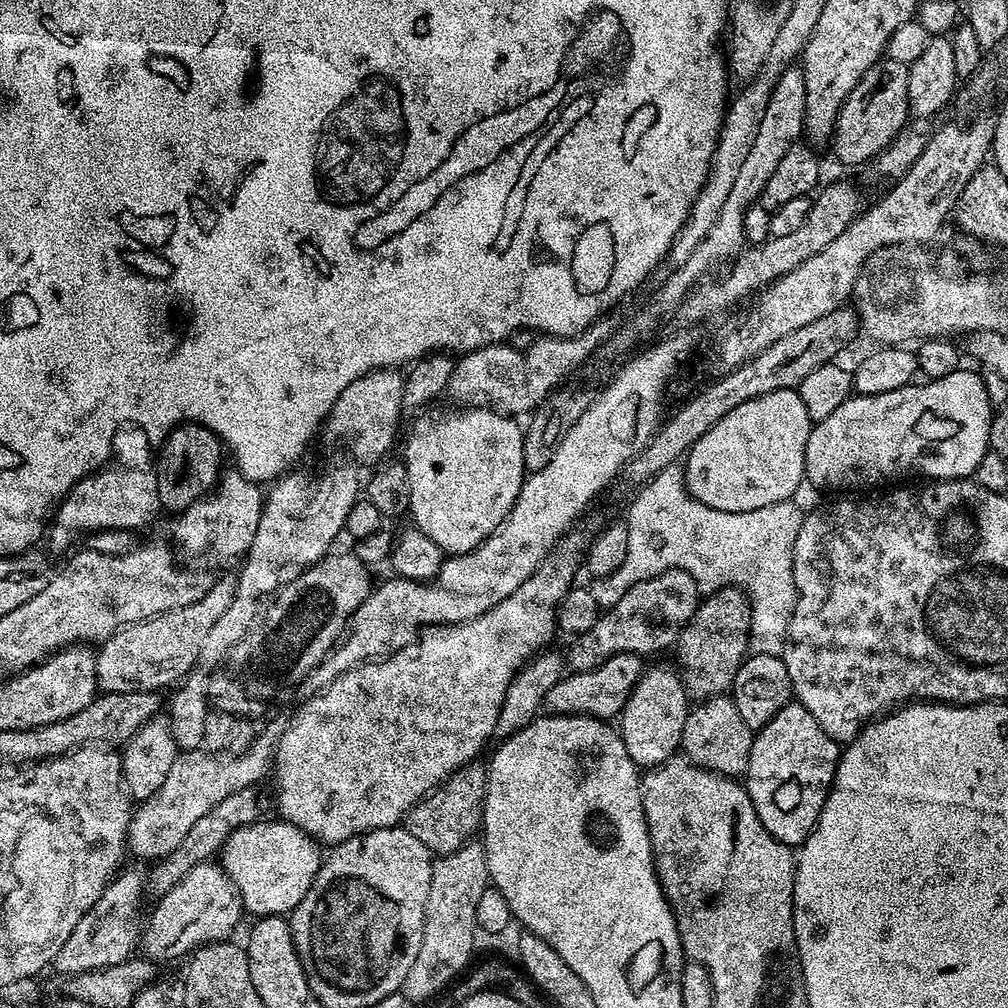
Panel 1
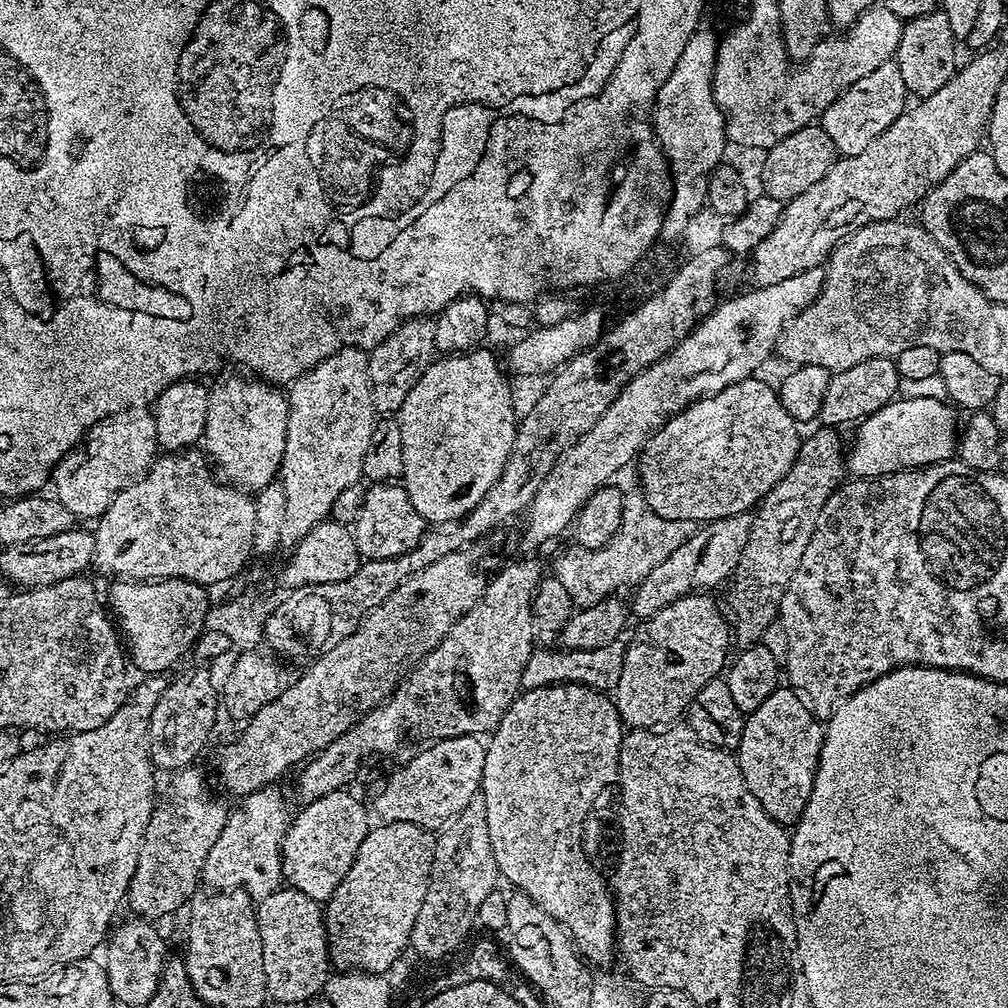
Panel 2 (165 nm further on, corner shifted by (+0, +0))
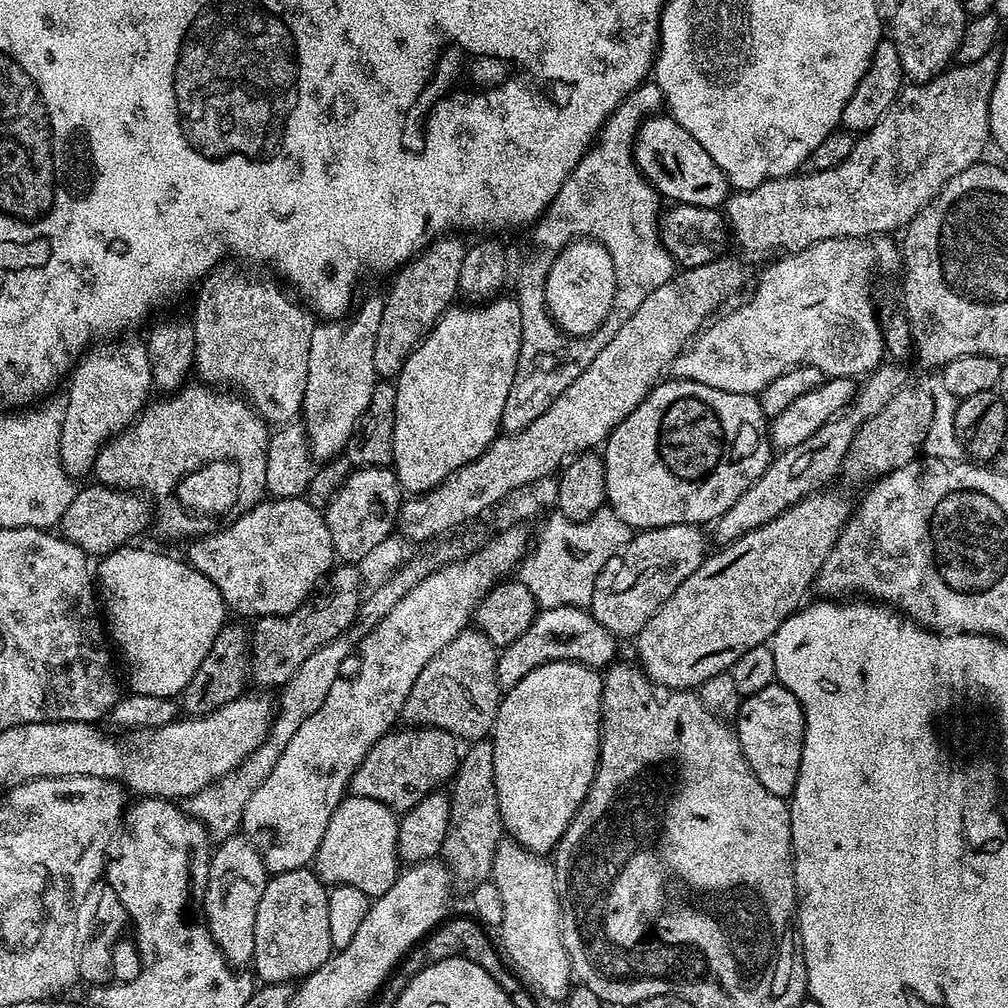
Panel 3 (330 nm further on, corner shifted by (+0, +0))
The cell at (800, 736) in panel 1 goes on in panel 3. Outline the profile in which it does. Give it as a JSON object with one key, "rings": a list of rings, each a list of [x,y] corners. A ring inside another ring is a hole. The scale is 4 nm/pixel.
{"rings":[[[779,682],[766,686],[766,690],[758,690],[758,694],[743,697],[734,717],[734,731],[758,782],[762,782],[770,794],[791,797],[798,782],[804,745],[804,708],[798,698]]]}

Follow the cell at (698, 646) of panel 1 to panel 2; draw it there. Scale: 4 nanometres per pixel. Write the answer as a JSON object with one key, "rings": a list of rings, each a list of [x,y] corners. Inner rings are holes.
{"rings":[[[820,426],[813,436],[805,435],[801,439],[796,461],[790,466],[788,473],[770,489],[766,499],[759,505],[746,550],[742,550],[742,558],[730,577],[732,589],[728,592],[728,604],[732,607],[730,620],[734,625],[734,640],[737,645],[751,646],[763,641],[765,639],[764,631],[772,623],[774,625],[777,623],[780,603],[790,586],[790,578],[794,578],[794,574],[802,562],[802,554],[806,554],[806,546],[810,546],[810,542],[814,538],[816,527],[820,525],[820,518],[824,515],[826,502],[830,502],[830,498],[836,493],[837,488],[845,483],[846,444],[844,446],[836,432],[839,431],[835,427]]]}

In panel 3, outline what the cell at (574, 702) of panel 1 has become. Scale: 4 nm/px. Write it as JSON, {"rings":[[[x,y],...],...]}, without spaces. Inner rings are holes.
{"rings":[[[569,604],[546,608],[537,611],[522,636],[507,644],[497,655],[496,681],[502,690],[518,686],[518,682],[522,682],[530,670],[542,666],[548,660],[569,660],[604,670],[617,659],[616,644],[617,637],[606,630],[606,626],[602,626],[602,622],[598,622],[598,618],[594,618],[588,608],[575,608]]]}

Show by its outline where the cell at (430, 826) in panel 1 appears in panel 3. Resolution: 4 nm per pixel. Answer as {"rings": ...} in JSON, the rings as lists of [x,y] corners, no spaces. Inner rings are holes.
{"rings":[[[404,726],[401,732],[388,731],[374,742],[353,774],[351,795],[382,802],[397,814],[406,813],[418,806],[422,798],[447,785],[455,777],[462,755],[456,745],[456,737],[444,729],[431,726]]]}

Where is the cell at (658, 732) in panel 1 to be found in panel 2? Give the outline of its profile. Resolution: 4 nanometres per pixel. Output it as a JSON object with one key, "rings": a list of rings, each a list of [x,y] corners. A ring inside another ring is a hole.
{"rings":[[[715,595],[683,596],[678,602],[670,602],[670,606],[658,610],[658,614],[639,621],[632,645],[629,643],[624,649],[622,674],[614,686],[621,724],[629,729],[656,730],[679,721],[698,690],[725,671],[730,660],[728,647],[734,644],[734,632],[712,596]]]}

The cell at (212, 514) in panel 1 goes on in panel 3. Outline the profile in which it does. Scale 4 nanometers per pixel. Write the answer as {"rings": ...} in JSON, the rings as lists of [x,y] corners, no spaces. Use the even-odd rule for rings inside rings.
{"rings":[[[224,270],[213,271],[204,277],[198,288],[200,293],[196,296],[196,305],[190,313],[196,343],[195,375],[205,385],[235,390],[269,425],[291,424],[301,415],[302,398],[306,394],[313,313],[303,303],[295,304],[272,280],[259,280],[244,272],[220,271]]]}

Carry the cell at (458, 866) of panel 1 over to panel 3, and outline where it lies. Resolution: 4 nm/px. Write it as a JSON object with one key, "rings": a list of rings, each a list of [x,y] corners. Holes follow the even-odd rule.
{"rings":[[[491,739],[473,740],[463,749],[451,788],[450,826],[446,830],[442,860],[447,864],[457,885],[480,884],[492,875],[494,850],[502,839],[498,790],[494,786],[494,750]]]}

